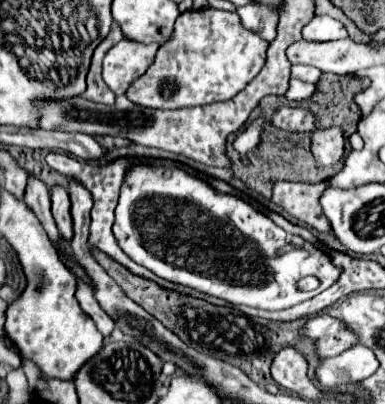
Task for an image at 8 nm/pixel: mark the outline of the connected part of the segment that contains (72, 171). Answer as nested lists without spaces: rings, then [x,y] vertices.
[[[49,152],[45,160],[47,160],[47,164],[49,164],[53,170],[57,170],[57,172],[61,172],[61,174],[65,174],[65,176],[77,178],[77,180],[93,194],[93,210],[91,210],[91,226],[89,226],[89,244],[91,244],[91,246],[95,246],[95,248],[99,248],[101,252],[105,252],[111,260],[115,260],[115,262],[119,262],[121,266],[125,266],[131,274],[143,276],[143,278],[159,284],[161,288],[175,290],[175,292],[183,292],[183,294],[187,294],[187,296],[195,296],[195,298],[201,298],[201,300],[209,300],[209,302],[215,304],[215,306],[227,306],[227,304],[229,304],[229,302],[225,302],[225,300],[221,300],[221,298],[211,298],[211,296],[201,294],[201,292],[197,292],[197,290],[183,288],[183,286],[175,286],[175,284],[171,284],[171,282],[161,280],[159,276],[155,276],[155,274],[149,272],[147,268],[135,264],[135,262],[119,248],[119,242],[115,240],[115,234],[113,234],[111,228],[113,228],[113,222],[115,222],[115,208],[117,208],[117,200],[119,200],[121,178],[123,178],[125,168],[127,168],[127,162],[129,162],[127,158],[117,158],[117,160],[111,160],[111,162],[107,162],[107,164],[87,164],[85,160],[81,160],[81,158],[77,158],[77,156],[71,156],[71,154],[65,154],[65,152]]]

